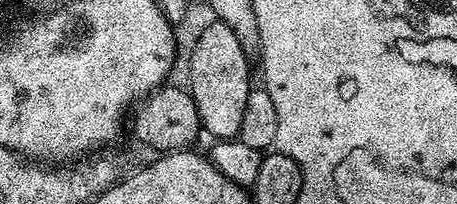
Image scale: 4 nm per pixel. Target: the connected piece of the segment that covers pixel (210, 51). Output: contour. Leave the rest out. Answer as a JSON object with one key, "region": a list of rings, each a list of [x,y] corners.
{"region":[[[216,19],[197,37],[193,54],[189,57],[189,82],[187,88],[195,99],[199,111],[202,130],[210,133],[213,139],[233,139],[243,127],[243,107],[247,107],[250,58],[245,56],[235,31]]]}

